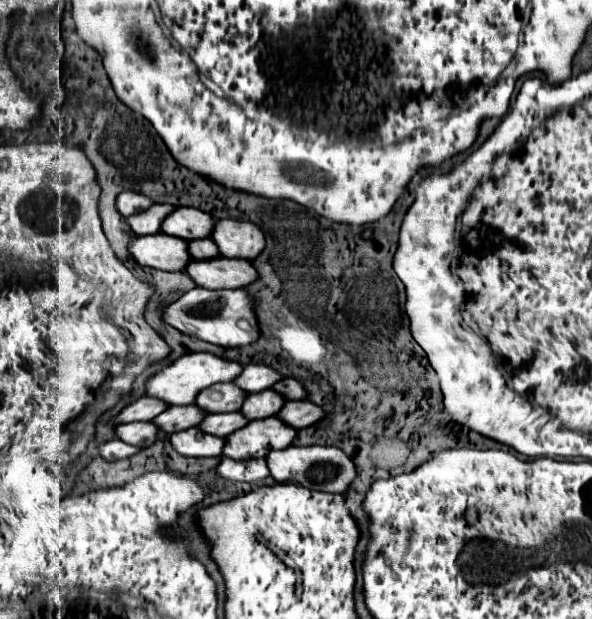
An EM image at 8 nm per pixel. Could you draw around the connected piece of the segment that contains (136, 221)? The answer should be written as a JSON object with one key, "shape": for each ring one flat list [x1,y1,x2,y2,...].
{"shape":[[152,204,148,210,142,210,138,214,132,214,126,220,126,224,130,226,130,230,136,234,136,236,144,236,144,234,154,234,158,232,158,226,160,226,160,220,162,216,168,212,172,212,174,206,168,206,168,204]]}

